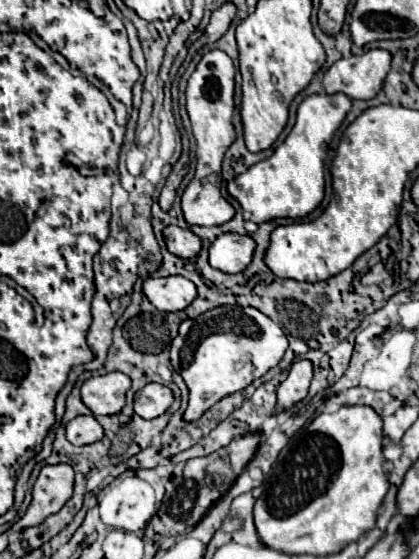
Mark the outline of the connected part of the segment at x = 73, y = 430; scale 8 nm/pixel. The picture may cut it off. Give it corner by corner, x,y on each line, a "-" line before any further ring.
80,415
66,425
66,439
72,445
90,445
104,437
102,425
92,415

